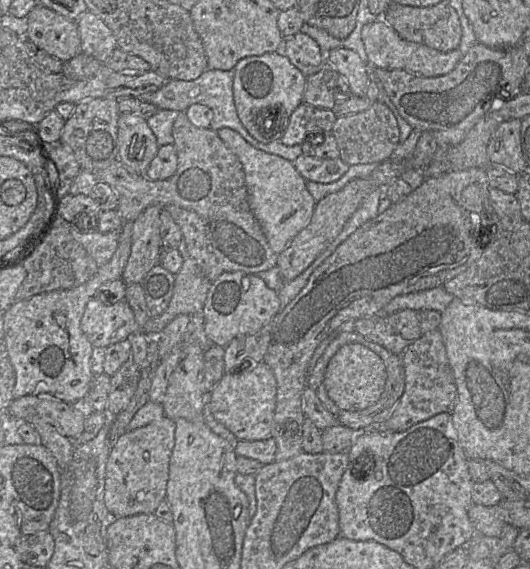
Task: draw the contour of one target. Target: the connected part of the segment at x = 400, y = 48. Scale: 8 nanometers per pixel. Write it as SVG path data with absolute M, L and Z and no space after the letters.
M376 20L364 25L361 39L369 64L374 68L400 69L425 77L442 76L451 72L464 56L458 48L449 52L440 52L423 44L406 41L384 20Z

